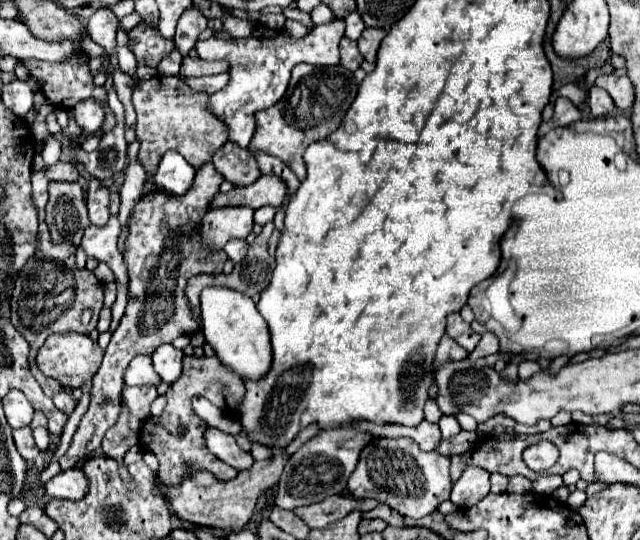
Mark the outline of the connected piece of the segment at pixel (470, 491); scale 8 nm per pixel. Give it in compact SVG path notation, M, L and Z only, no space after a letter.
M467 466L461 478L453 484L451 502L459 508L469 508L489 494L489 472L479 466Z

